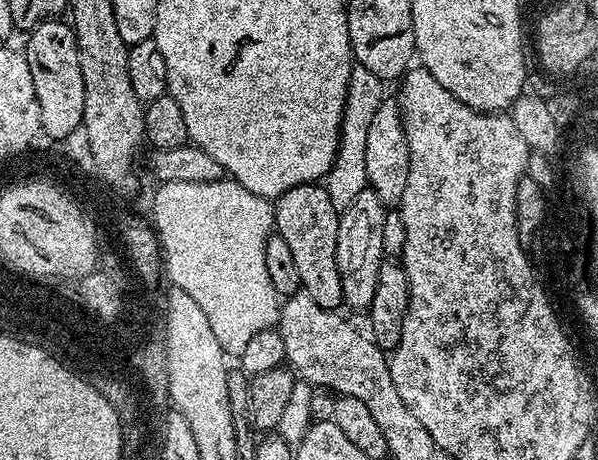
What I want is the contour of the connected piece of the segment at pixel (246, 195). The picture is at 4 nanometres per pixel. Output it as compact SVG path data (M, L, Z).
M226 177L217 183L164 183L157 189L159 191L154 195L150 211L154 214L152 228L157 235L165 278L170 278L177 290L188 293L188 297L200 305L223 352L227 356L241 356L244 345L248 345L256 333L273 328L278 322L280 296L272 289L272 281L268 281L268 269L264 266L266 236L271 234L274 227L271 200L261 199L256 193Z

